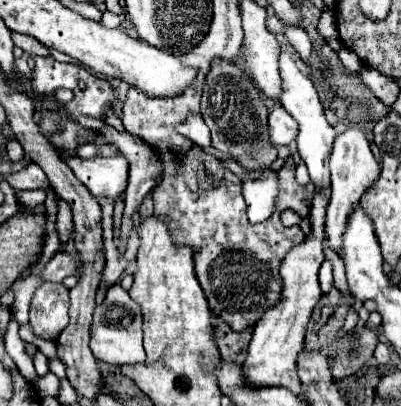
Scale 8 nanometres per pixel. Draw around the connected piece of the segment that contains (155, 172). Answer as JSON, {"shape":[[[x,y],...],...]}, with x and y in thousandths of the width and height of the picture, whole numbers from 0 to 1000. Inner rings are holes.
{"shape":[[[200,286],[200,305],[214,310],[214,315],[229,315],[239,325],[254,330],[254,340],[264,340],[264,350],[274,355],[289,355],[294,369],[319,389],[324,399],[324,438],[319,438],[319,463],[314,463],[314,512],[309,512],[309,532],[304,532],[304,557],[299,557],[299,586],[294,586],[294,621],[309,626],[314,621],[314,601],[319,601],[319,581],[334,562],[334,547],[329,547],[329,527],[339,522],[339,512],[349,507],[354,488],[399,448],[404,438],[404,409],[399,409],[399,389],[389,379],[389,369],[379,369],[379,360],[369,360],[359,345],[339,340],[339,335],[324,335],[324,330],[299,330],[289,325],[279,310],[249,300],[249,296],[234,296],[234,291],[219,291],[219,286]]]}

